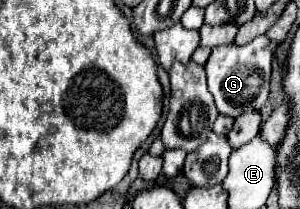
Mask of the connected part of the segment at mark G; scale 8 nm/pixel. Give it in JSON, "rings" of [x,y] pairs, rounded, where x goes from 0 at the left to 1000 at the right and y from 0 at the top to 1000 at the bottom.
{"rings":[[[860,167],[820,215],[740,215],[713,225],[680,330],[693,359],[693,426],[720,483],[733,541],[793,560],[827,522],[873,522],[900,455],[900,359],[907,359],[907,273],[920,206],[887,167]]]}

